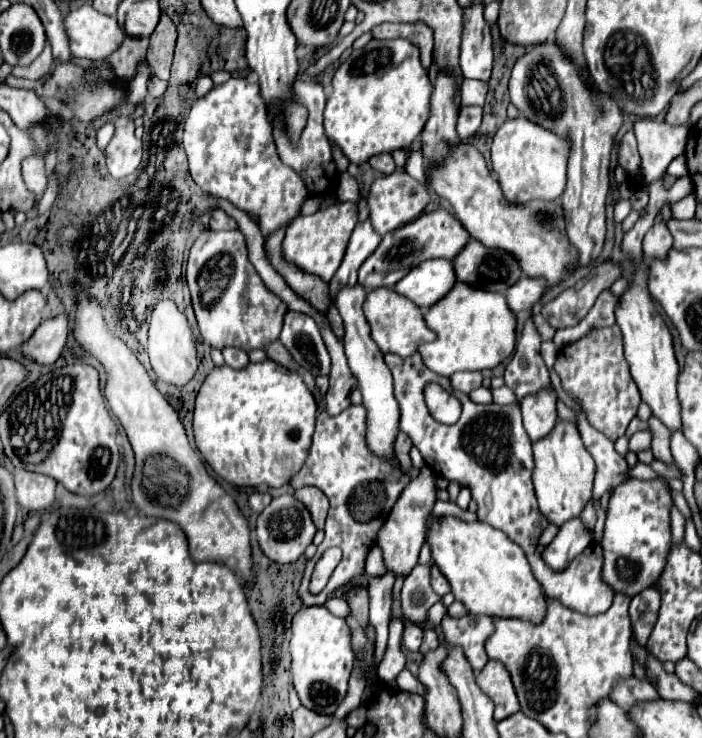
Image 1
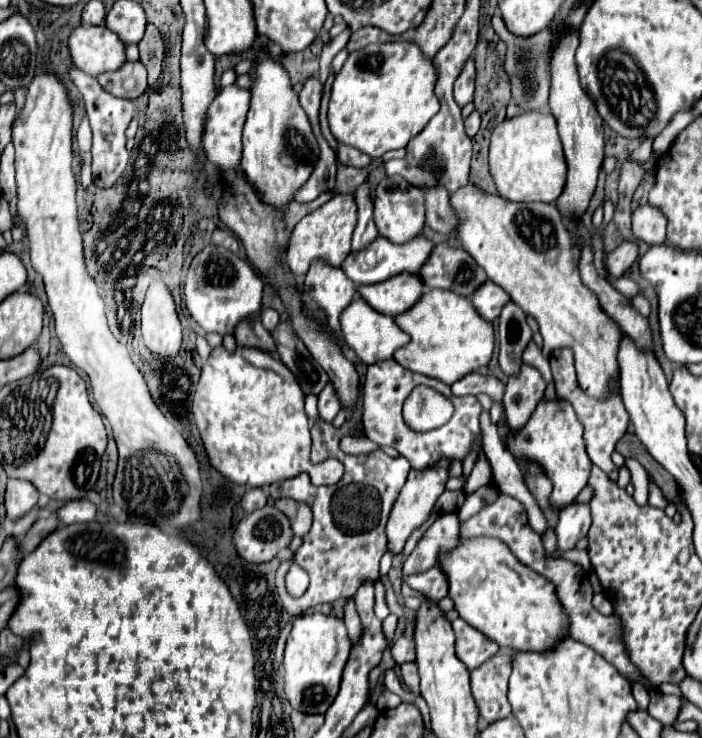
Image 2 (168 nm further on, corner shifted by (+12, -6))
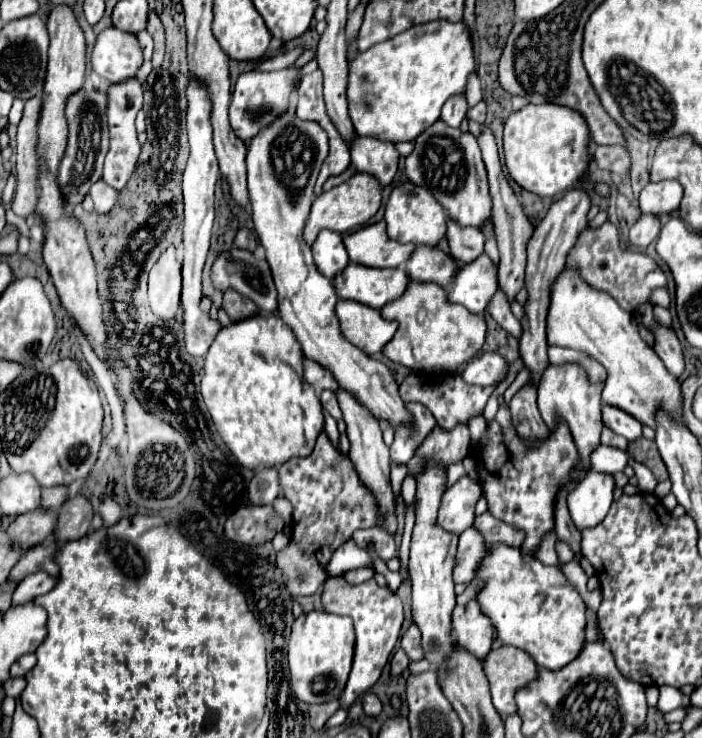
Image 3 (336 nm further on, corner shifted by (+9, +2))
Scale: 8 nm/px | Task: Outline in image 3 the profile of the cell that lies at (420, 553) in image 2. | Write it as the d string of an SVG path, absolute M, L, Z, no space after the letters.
M463 475L445 491L437 523L451 533L463 533L471 527L471 521L475 521L475 505L479 497L481 485L469 475Z

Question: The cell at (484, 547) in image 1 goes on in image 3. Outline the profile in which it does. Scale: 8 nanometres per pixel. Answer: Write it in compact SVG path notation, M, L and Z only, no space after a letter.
M493 545L483 559L479 577L487 581L477 595L481 611L491 619L499 641L527 651L539 667L563 669L585 645L585 601L559 567L547 567L535 557L523 557L509 545Z

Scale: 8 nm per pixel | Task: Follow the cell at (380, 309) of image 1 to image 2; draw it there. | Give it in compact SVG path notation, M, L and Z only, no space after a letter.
M356 297L356 301L352 301L348 309L344 309L344 313L340 315L340 323L342 323L342 333L346 337L346 343L356 351L360 361L364 361L366 365L382 361L382 359L392 359L396 349L404 347L410 341L408 335L396 325L394 317L380 315L360 297Z

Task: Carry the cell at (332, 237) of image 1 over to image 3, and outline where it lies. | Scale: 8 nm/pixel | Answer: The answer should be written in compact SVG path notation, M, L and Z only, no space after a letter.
M355 173L351 179L347 179L345 183L333 187L331 191L321 193L311 207L311 213L307 217L307 227L303 229L303 237L307 241L307 245L313 245L313 241L317 239L317 233L321 229L333 229L337 233L347 233L355 227L359 227L361 223L367 223L381 207L381 193L383 187L379 185L377 177L371 177L369 173Z

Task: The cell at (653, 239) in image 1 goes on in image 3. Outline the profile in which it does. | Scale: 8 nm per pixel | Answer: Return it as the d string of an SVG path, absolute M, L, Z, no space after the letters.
M659 181L659 183L649 183L639 197L639 207L643 213L653 213L653 215L665 215L673 213L683 197L683 187L679 181Z

